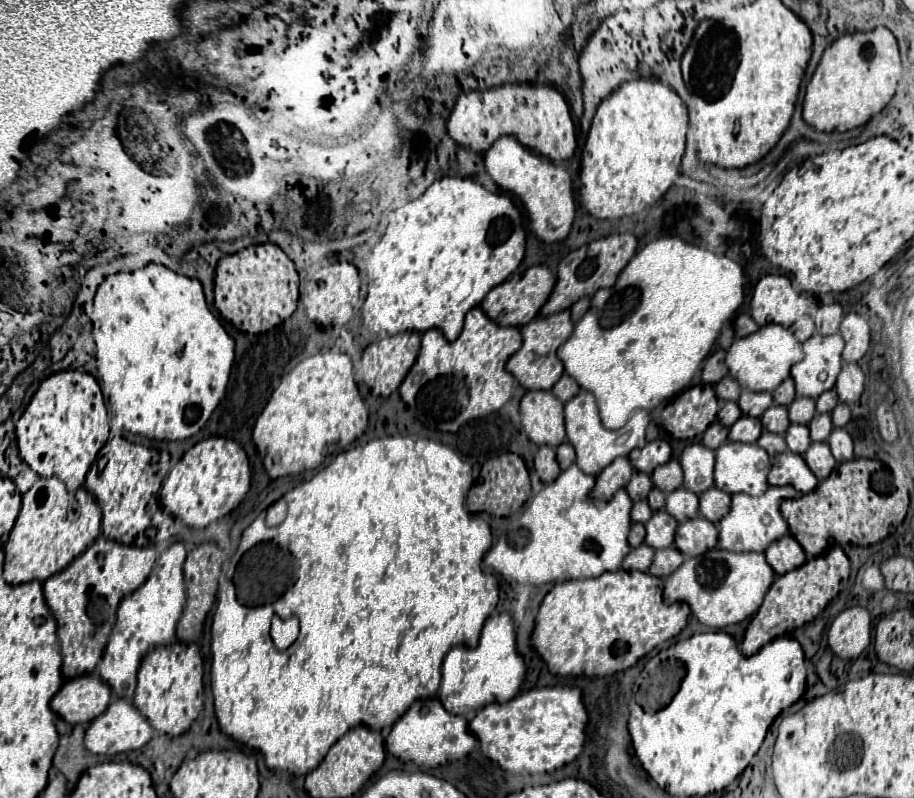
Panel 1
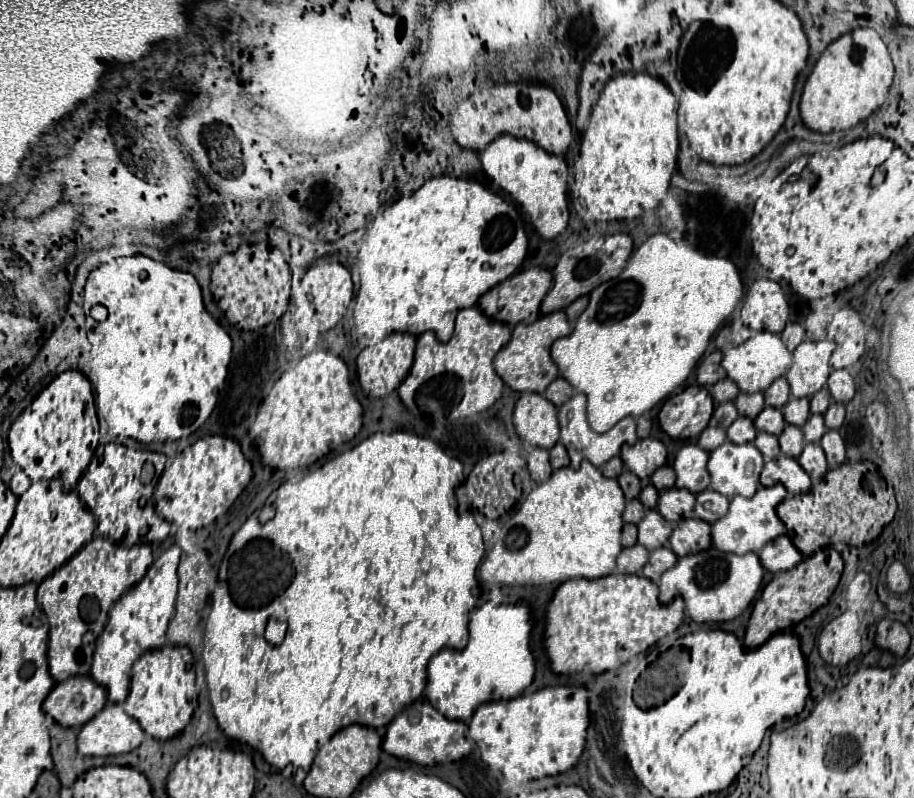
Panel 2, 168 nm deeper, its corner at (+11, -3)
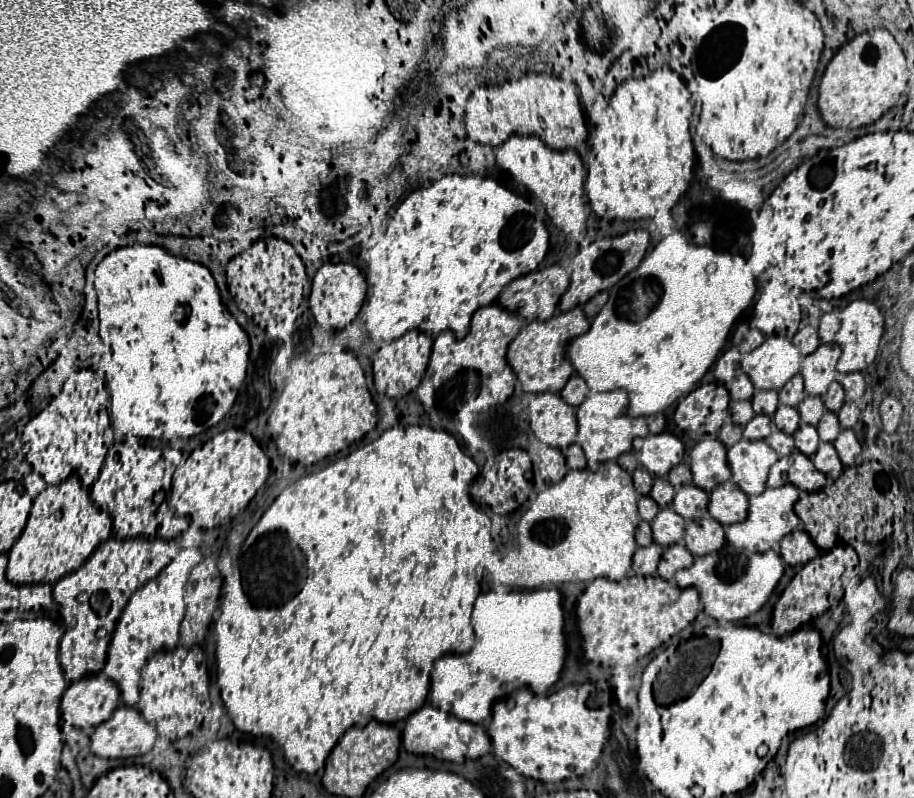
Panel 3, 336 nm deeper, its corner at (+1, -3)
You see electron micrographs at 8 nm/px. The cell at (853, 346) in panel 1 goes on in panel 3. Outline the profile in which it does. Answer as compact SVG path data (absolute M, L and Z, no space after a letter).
M854 300L852 304L848 304L842 314L840 314L840 330L834 336L834 342L842 346L842 356L838 360L838 370L848 374L848 372L856 372L856 370L864 370L868 364L874 362L876 354L878 354L878 344L884 332L884 318L880 314L880 310L868 302L868 300Z

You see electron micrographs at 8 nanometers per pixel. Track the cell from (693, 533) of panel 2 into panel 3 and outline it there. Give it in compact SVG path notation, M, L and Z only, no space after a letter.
M700 518L686 524L684 544L692 554L710 554L724 546L724 526L714 522L714 518Z

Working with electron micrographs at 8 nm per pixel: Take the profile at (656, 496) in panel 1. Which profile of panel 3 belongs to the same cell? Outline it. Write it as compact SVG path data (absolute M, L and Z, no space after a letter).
M656 478L650 496L656 500L656 504L658 504L660 508L668 508L670 502L672 502L672 498L674 498L674 488L672 488L666 480Z

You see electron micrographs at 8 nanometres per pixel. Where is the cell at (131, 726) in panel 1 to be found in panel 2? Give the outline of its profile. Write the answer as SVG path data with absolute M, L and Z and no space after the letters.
M106 704L78 734L78 752L84 756L124 754L140 746L144 730L120 704Z

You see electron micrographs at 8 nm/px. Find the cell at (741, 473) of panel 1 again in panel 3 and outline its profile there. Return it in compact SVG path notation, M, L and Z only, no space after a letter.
M742 438L732 448L728 448L732 480L748 496L762 494L766 490L766 478L776 460L776 452L764 440L752 442Z

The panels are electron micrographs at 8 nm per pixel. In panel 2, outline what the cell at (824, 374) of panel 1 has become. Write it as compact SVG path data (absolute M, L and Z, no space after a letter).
M806 340L794 350L794 362L786 372L786 380L794 398L810 398L826 384L832 372L830 356L834 348L836 342L832 340Z

